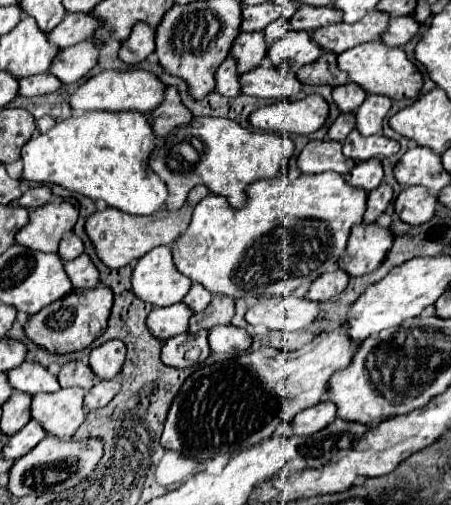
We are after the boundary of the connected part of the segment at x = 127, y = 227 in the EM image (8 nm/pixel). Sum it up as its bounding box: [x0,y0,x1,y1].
[86,185,210,269]

